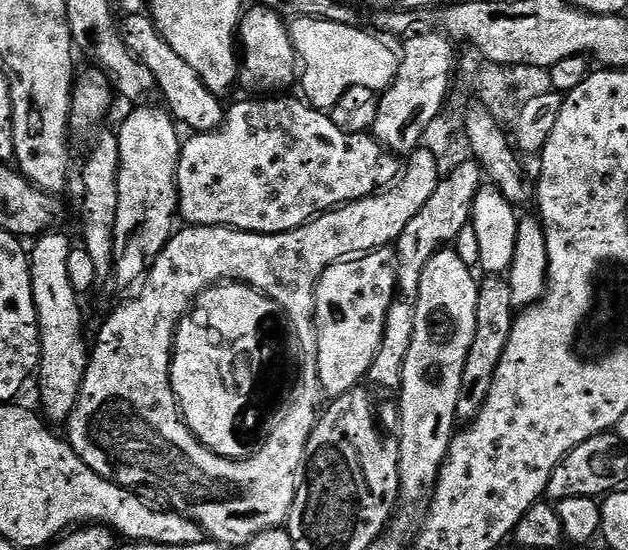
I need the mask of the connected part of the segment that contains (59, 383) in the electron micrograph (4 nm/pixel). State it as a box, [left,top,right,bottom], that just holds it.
[30,231,90,423]

